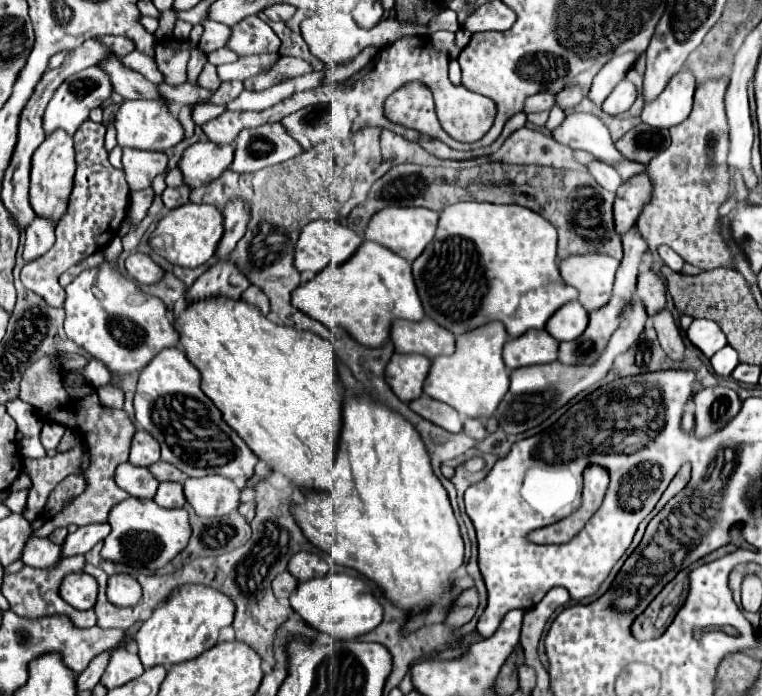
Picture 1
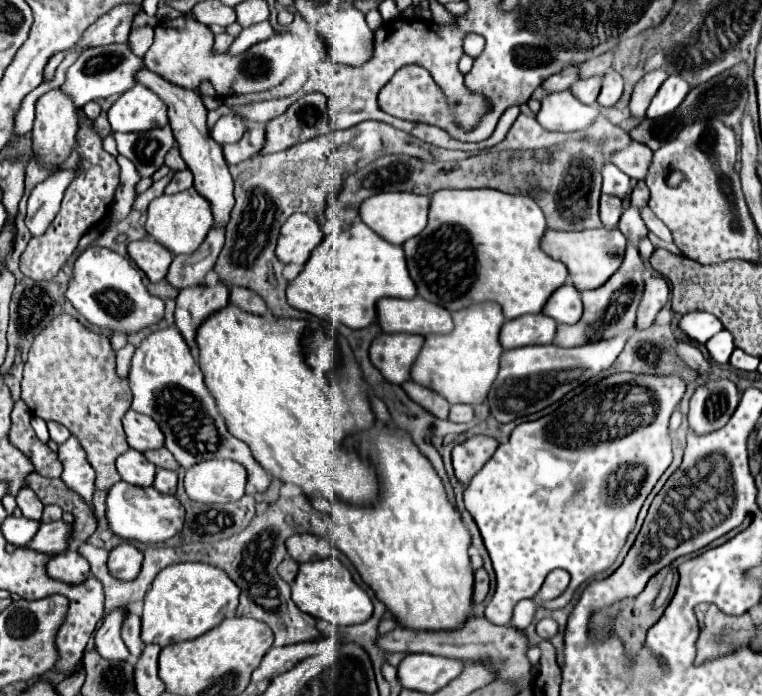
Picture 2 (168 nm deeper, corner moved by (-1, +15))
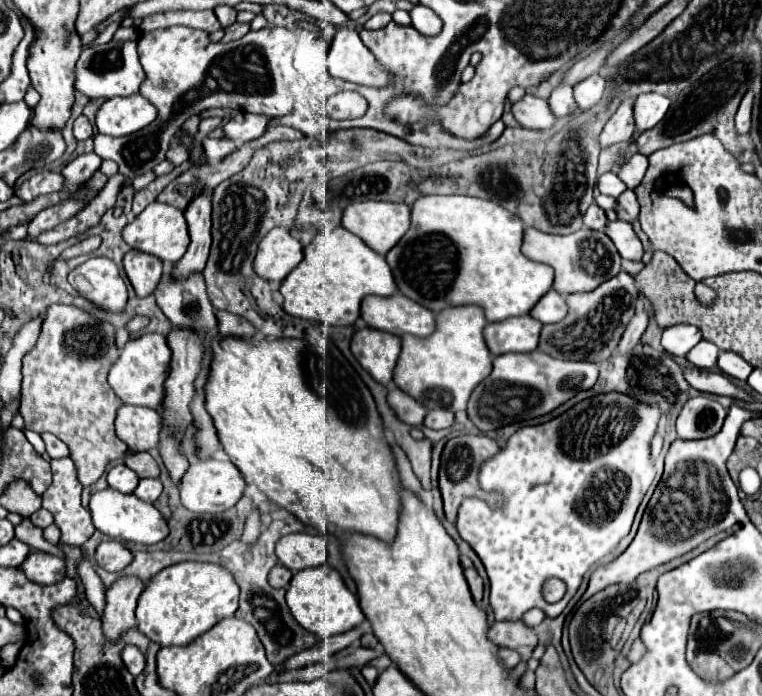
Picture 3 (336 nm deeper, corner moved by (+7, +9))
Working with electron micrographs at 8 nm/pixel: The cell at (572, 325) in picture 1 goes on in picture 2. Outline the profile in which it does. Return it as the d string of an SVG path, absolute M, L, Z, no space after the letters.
M566 282L548 298L542 314L554 318L558 324L576 324L582 316L580 292L570 282Z

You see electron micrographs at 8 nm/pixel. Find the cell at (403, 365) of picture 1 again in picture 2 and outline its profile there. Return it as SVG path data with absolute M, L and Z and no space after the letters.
M378 334L370 344L370 362L392 384L410 378L410 366L416 360L424 340L418 334Z

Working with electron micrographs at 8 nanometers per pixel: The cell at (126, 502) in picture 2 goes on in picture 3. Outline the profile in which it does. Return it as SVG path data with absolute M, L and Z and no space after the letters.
M104 488L100 492L94 492L90 498L90 514L96 530L110 538L120 538L134 544L158 544L168 536L168 524L166 518L154 508L154 504L140 502L136 494L120 494L112 488Z

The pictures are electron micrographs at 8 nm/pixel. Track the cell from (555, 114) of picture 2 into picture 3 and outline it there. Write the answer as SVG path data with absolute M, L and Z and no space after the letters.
M526 94L520 102L512 104L512 112L520 122L520 126L530 130L548 130L558 122L556 114L552 114L548 106L548 100L542 100L530 94Z

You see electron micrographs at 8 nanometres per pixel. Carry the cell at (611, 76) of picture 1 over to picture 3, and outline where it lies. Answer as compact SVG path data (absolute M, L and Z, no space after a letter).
M566 84L554 88L554 92L550 94L548 102L550 102L550 108L552 108L552 112L554 112L556 116L568 116L570 112L576 112L576 110L578 110L578 106L576 106L576 102L574 102L572 88L566 86Z

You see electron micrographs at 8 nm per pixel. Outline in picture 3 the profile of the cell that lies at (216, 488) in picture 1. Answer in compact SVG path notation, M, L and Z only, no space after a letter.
M206 458L206 460L198 460L194 464L190 464L190 468L186 470L184 478L180 480L180 498L182 504L192 510L192 512L220 512L220 510L228 510L232 508L240 496L244 494L244 476L240 474L240 470L230 462L220 462L214 458Z

